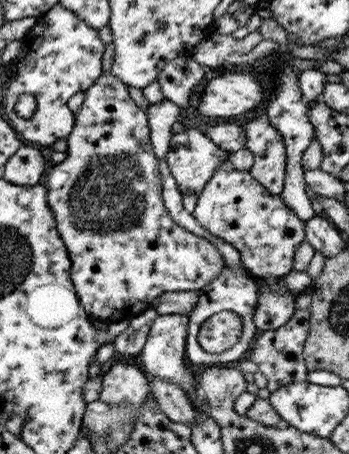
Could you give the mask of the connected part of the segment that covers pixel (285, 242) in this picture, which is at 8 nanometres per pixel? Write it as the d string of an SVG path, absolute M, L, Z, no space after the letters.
M228 158L197 195L197 204L192 215L209 233L231 243L241 253L243 267L258 278L273 280L292 272L294 256L297 255L300 244L305 241L306 221L294 213L281 195L271 194L257 178L252 176L249 170L238 170Z

